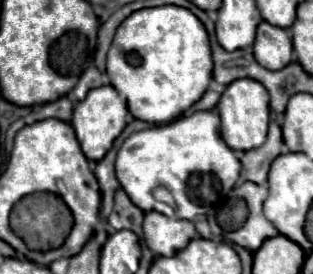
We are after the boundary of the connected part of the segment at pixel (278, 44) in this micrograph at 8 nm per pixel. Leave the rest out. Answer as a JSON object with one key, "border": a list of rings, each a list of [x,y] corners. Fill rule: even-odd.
{"border":[[[262,21],[254,41],[254,57],[266,69],[282,69],[294,57],[292,41],[284,29]]]}

